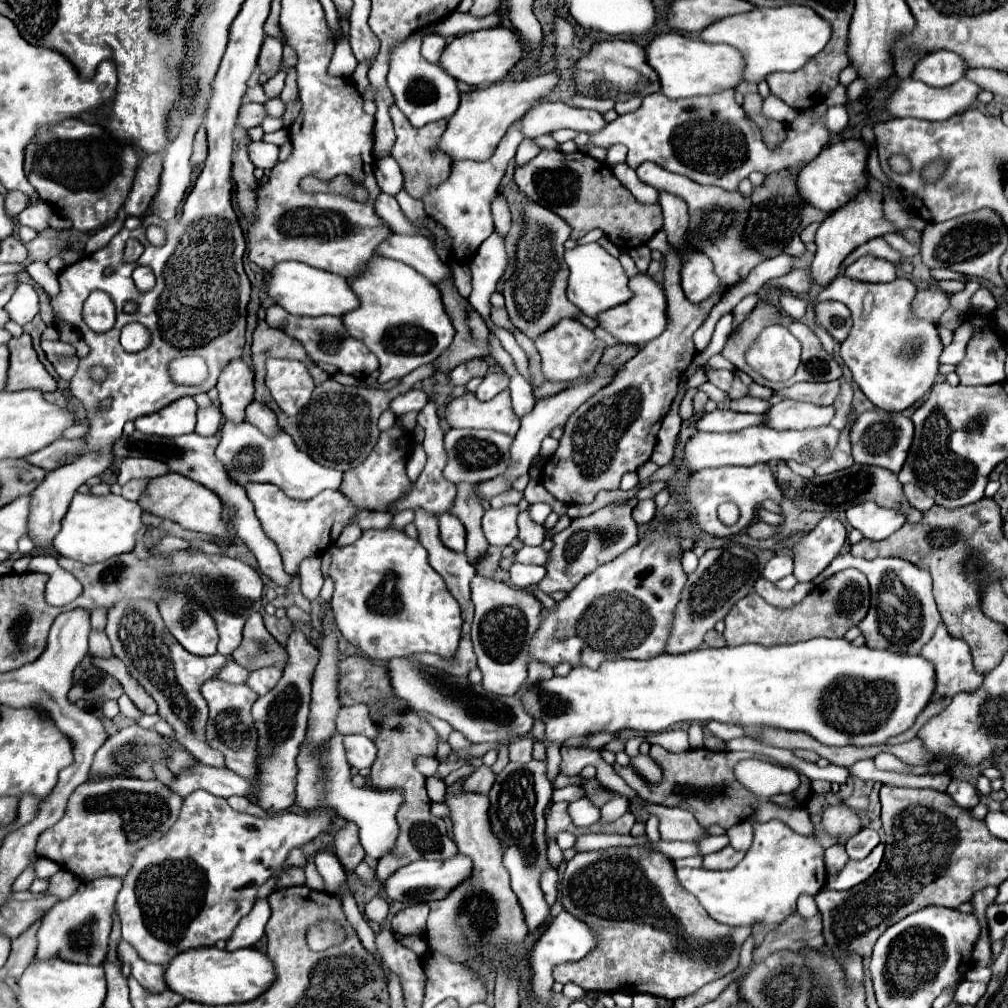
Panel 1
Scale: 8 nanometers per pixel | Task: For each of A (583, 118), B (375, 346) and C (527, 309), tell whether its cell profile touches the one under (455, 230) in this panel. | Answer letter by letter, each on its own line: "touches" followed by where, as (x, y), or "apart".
A: touches (520, 130)
B: apart
C: apart

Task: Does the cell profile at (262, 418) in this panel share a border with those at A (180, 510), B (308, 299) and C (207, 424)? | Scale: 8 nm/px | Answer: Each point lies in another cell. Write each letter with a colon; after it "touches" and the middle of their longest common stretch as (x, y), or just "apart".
A: apart
B: apart
C: apart

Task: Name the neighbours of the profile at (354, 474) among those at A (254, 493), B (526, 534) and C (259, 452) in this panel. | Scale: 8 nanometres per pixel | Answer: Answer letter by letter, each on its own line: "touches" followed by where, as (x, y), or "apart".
A: touches (347, 499)
B: apart
C: touches (341, 480)

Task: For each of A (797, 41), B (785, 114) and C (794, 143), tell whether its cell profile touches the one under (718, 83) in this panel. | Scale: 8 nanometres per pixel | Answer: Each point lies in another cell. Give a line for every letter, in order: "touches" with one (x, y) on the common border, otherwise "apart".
A: touches (728, 44)
B: apart
C: touches (695, 96)

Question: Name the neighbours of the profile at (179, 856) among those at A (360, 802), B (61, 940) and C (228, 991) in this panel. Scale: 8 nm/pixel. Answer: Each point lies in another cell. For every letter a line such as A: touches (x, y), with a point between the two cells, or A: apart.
A: touches (317, 809)
B: touches (118, 893)
C: touches (188, 950)

